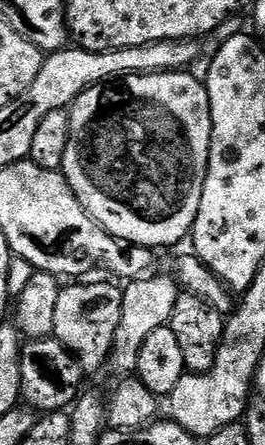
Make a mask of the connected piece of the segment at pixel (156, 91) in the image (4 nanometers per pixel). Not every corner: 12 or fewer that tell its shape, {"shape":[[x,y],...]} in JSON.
{"shape":[[193,72],[127,73],[68,112],[60,170],[97,225],[191,236],[212,115]]}

